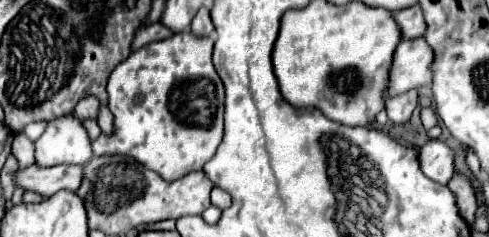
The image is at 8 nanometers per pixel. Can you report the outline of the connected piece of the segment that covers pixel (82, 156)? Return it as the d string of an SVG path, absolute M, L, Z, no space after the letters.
M74 114L48 122L44 134L36 140L36 164L42 166L84 166L92 156L90 136L82 120L78 120Z

